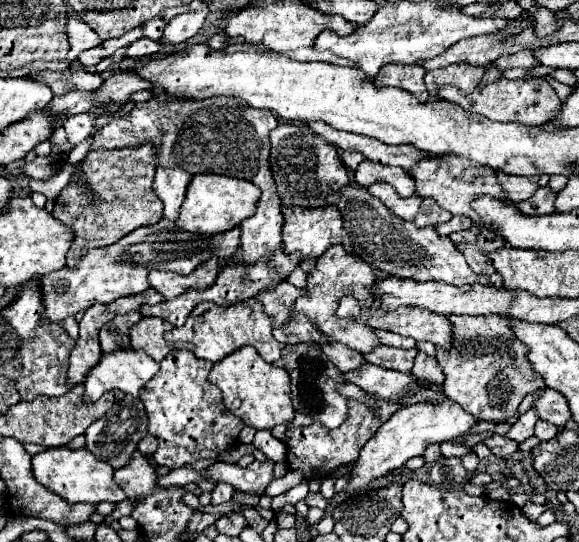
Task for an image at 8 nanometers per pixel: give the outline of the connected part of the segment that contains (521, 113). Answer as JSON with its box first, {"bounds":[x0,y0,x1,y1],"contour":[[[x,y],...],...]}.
{"bounds":[440,78,562,126],"contour":[[[502,78],[494,84],[488,84],[482,90],[476,88],[476,92],[472,92],[472,96],[460,96],[460,92],[456,92],[456,88],[442,88],[440,98],[456,102],[470,112],[486,116],[488,120],[518,122],[518,124],[526,124],[526,126],[546,124],[548,116],[552,116],[552,112],[556,112],[556,108],[562,104],[556,90],[548,84],[546,78],[530,78],[530,80],[506,80],[506,78]]]}

